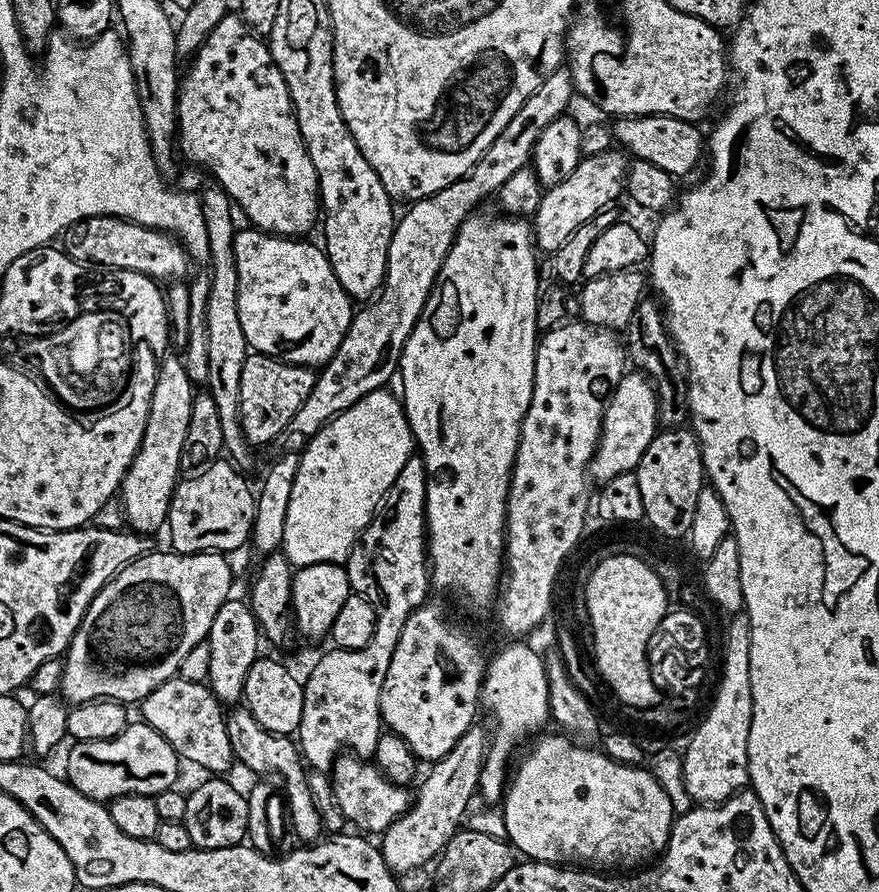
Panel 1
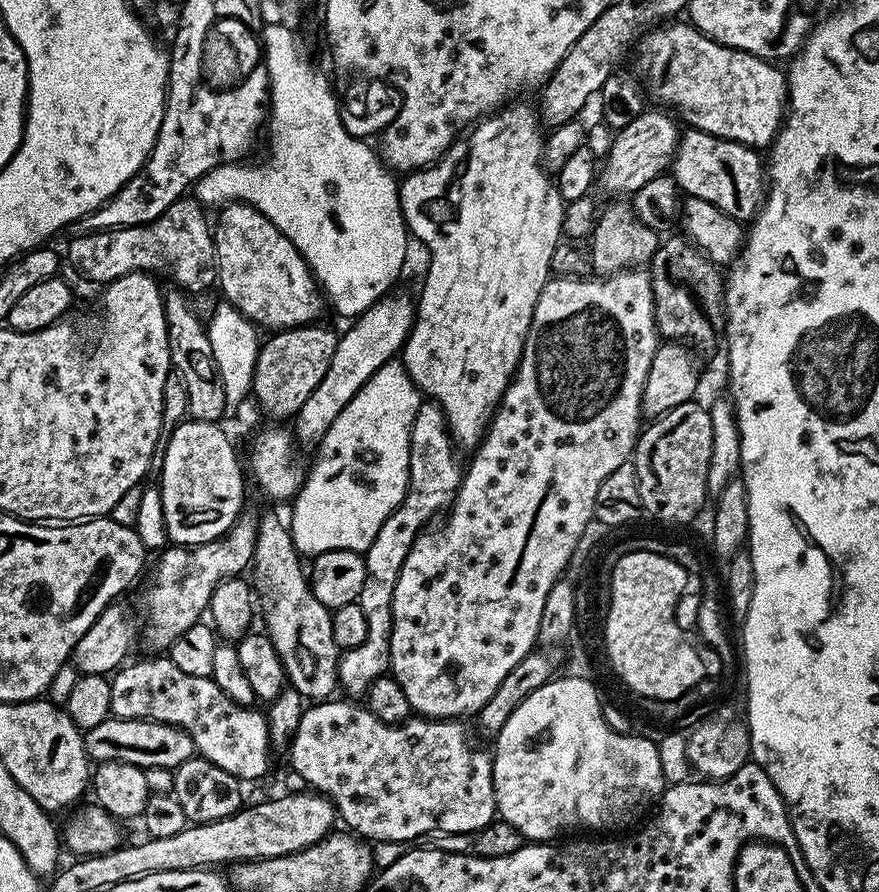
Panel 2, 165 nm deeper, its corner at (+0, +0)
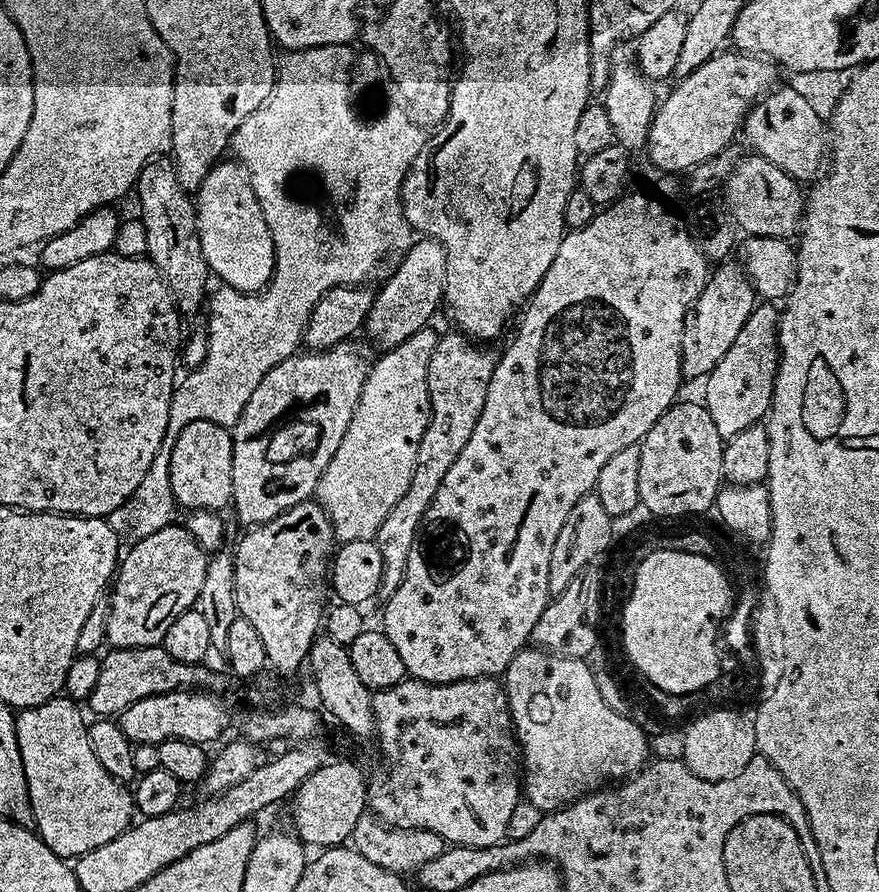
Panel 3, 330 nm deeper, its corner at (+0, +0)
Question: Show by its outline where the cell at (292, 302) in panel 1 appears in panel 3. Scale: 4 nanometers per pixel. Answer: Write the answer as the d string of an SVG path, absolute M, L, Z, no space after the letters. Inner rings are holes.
M232 158L221 159L220 163L212 167L210 174L206 174L206 182L202 182L202 186L194 193L194 203L198 234L202 242L202 254L208 263L209 273L215 279L217 276L222 283L229 284L232 287L231 291L236 294L255 294L267 288L268 281L276 271L278 253L262 206L254 194L250 174L244 165Z

